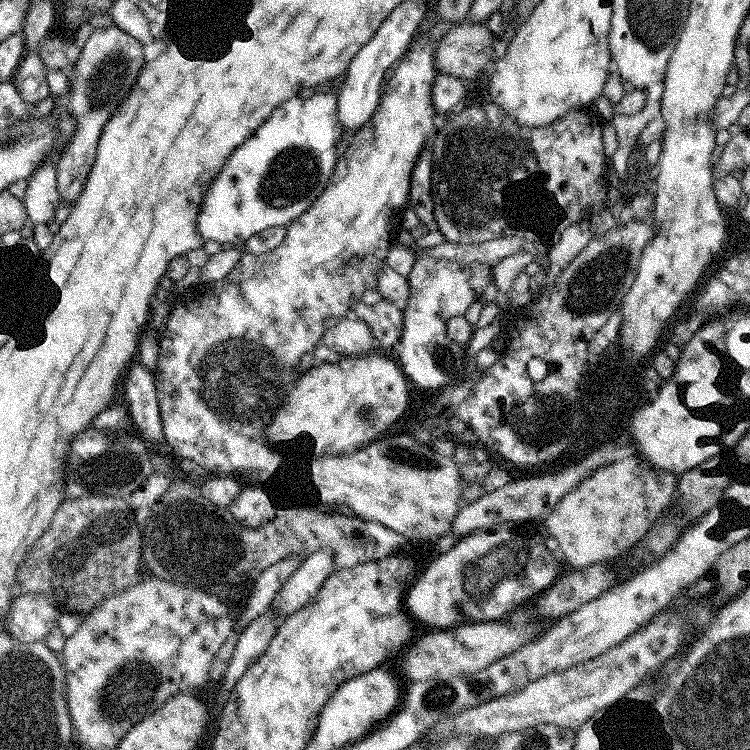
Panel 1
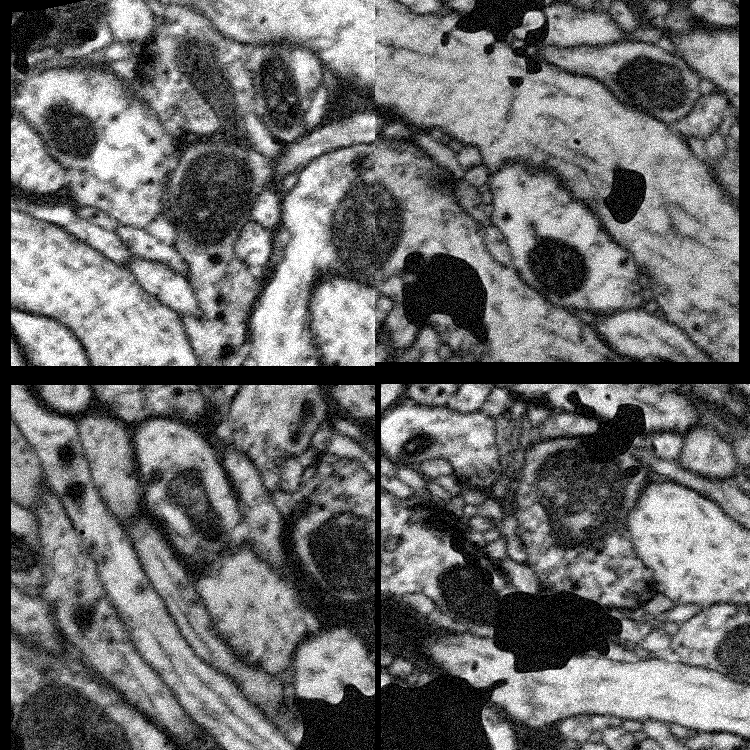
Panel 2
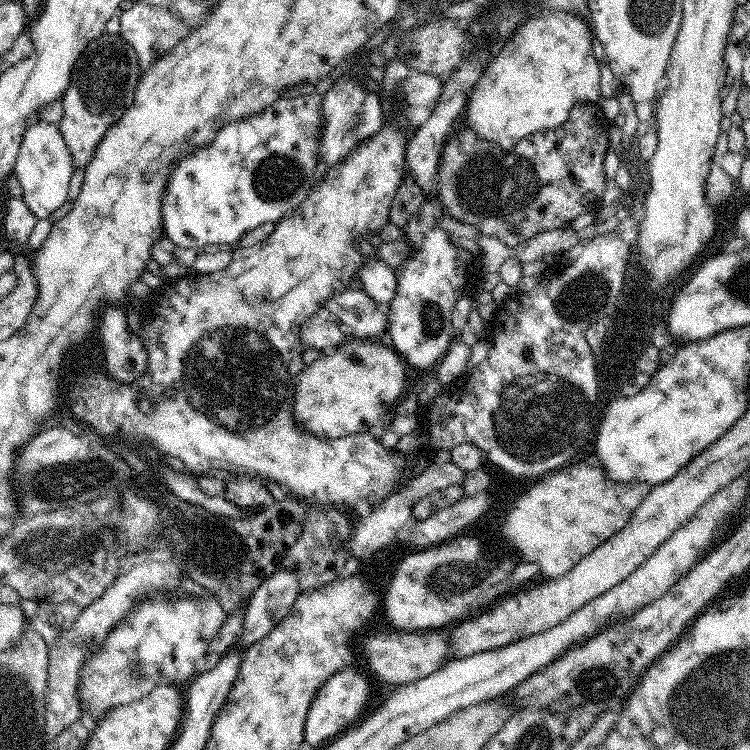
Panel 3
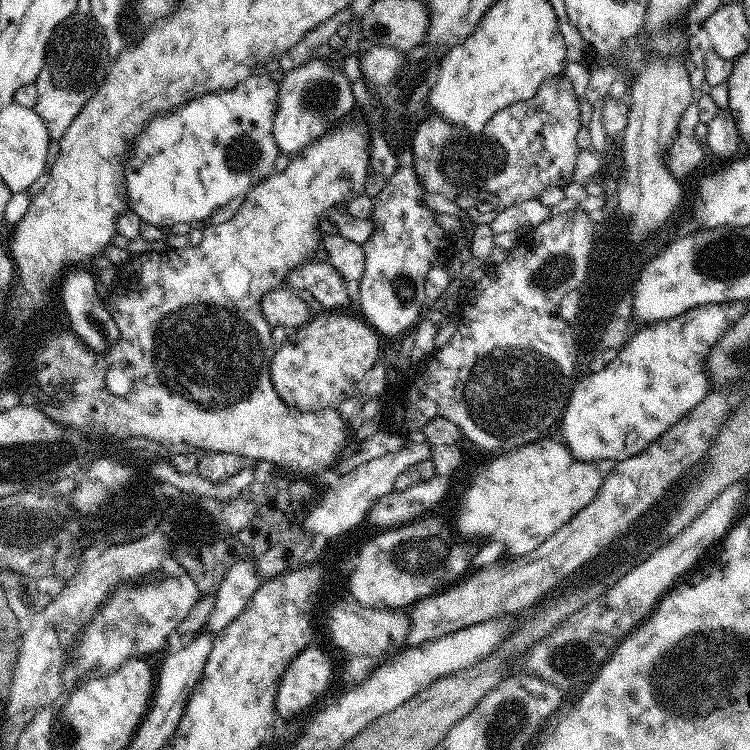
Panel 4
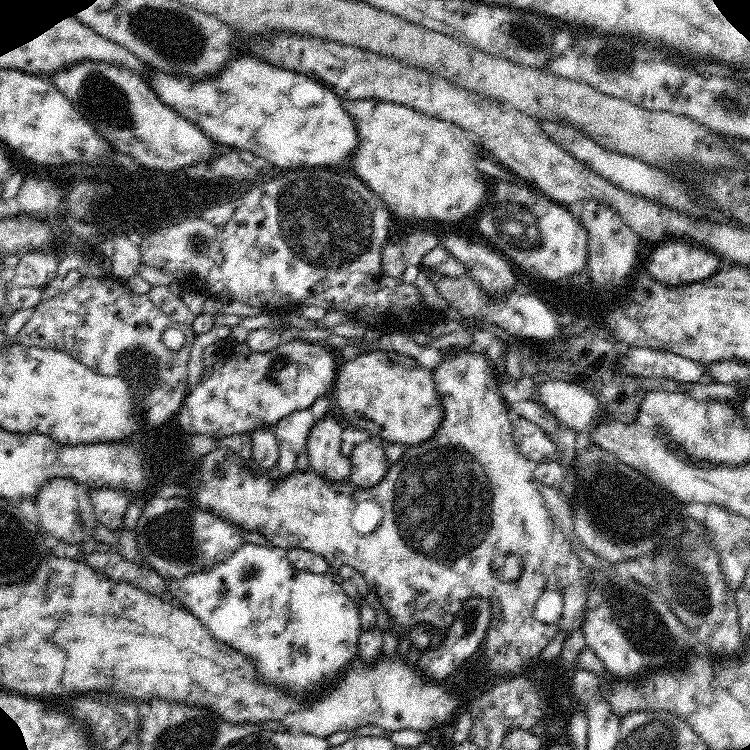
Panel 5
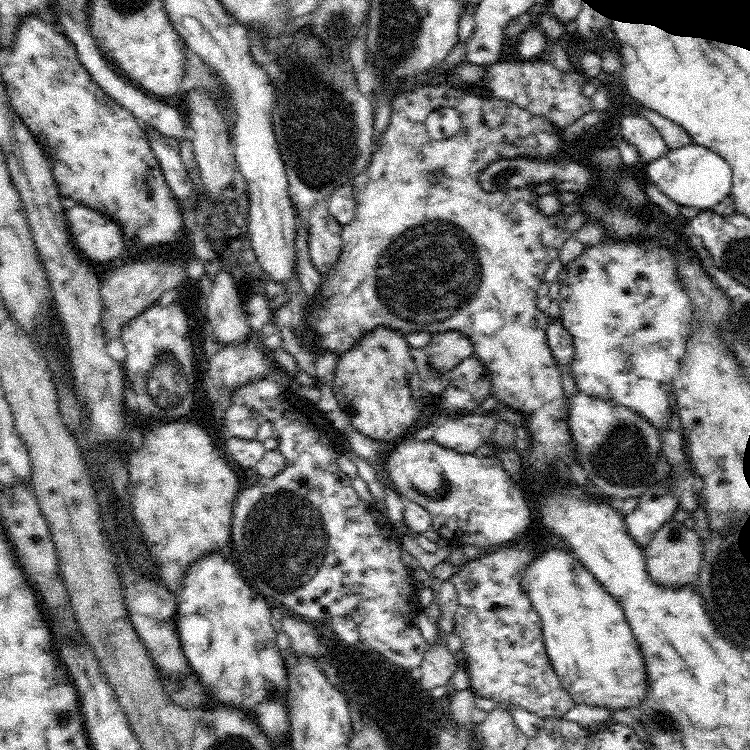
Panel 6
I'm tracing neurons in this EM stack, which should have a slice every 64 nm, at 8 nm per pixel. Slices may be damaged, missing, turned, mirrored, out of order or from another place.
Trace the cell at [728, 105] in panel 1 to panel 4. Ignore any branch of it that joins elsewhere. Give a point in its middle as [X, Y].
[729, 34]

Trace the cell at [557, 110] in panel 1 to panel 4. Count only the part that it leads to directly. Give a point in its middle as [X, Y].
[504, 63]

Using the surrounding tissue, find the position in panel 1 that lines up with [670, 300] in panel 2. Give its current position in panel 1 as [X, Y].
[322, 67]

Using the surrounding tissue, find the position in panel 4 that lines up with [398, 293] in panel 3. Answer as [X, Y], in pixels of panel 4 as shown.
[371, 269]

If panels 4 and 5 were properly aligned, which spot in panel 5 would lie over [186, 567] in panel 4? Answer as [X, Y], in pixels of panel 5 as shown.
[639, 415]

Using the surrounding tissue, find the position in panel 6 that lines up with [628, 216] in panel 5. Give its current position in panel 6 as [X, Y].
[87, 309]

